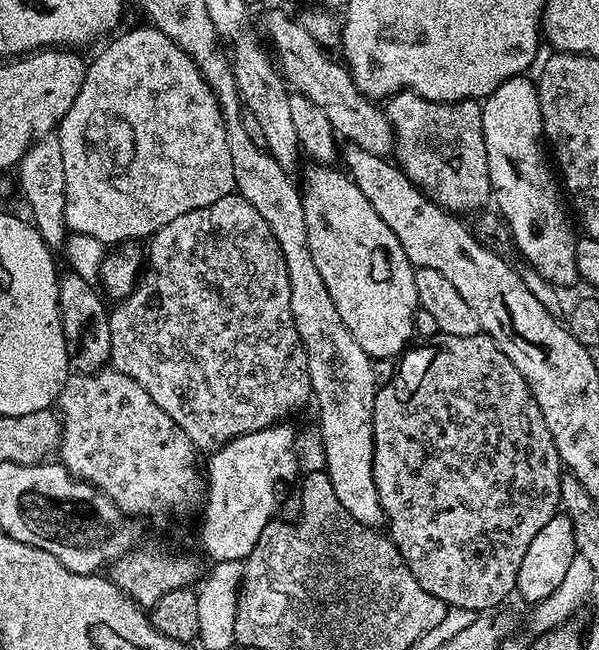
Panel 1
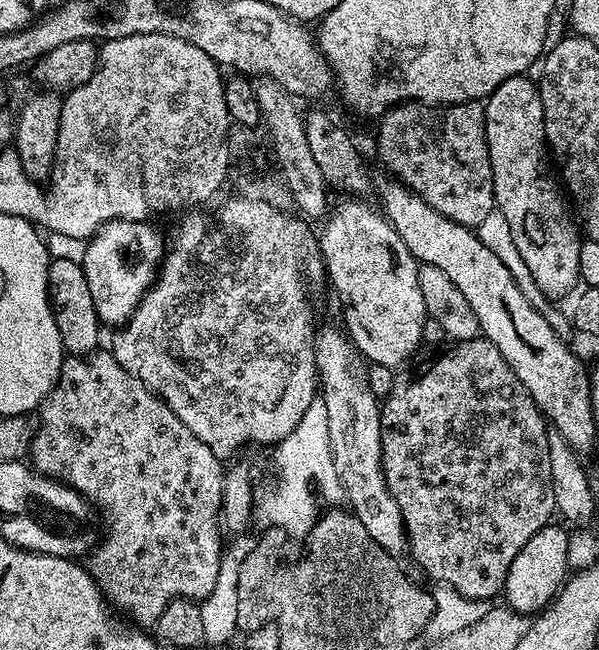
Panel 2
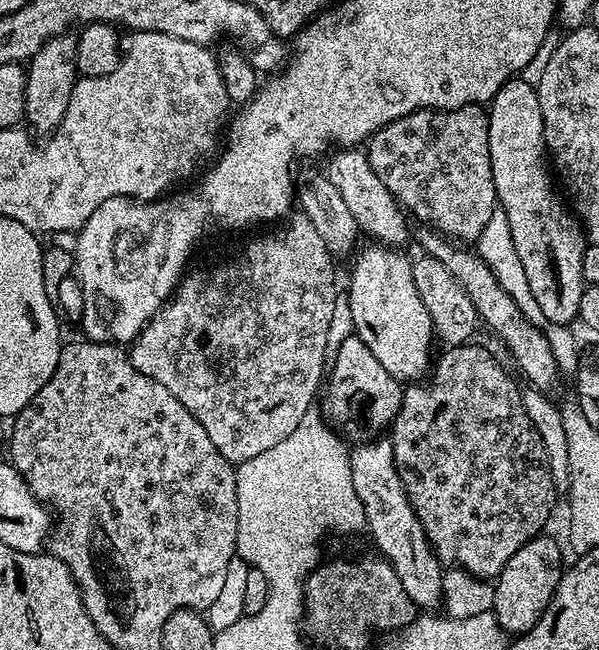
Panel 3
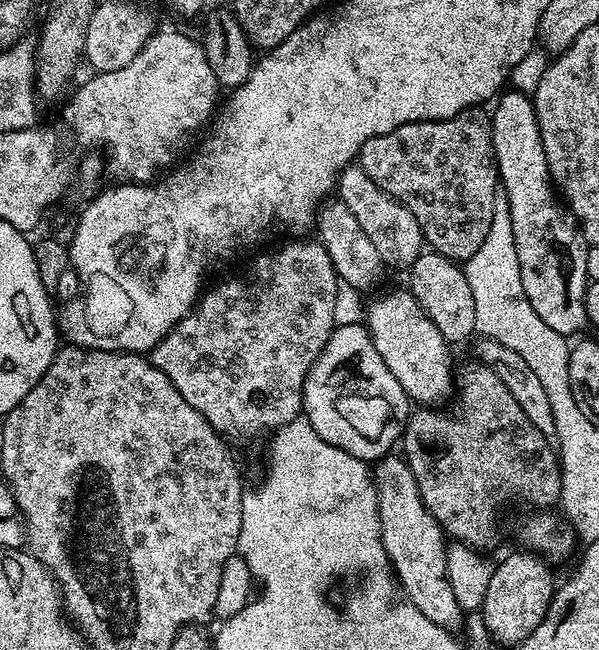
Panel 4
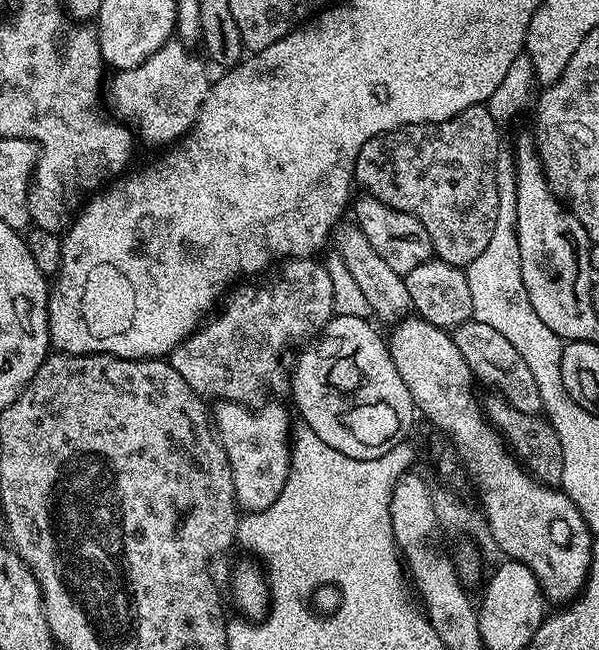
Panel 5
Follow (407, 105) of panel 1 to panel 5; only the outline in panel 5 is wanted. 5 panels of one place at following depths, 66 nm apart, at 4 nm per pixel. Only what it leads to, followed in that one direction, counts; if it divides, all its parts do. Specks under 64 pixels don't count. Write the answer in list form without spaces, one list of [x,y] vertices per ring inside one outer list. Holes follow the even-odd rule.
[[[482,104],[470,106],[454,118],[446,118],[446,122],[407,124],[383,132],[362,146],[356,159],[355,183],[359,187],[361,184],[364,187],[361,189],[378,202],[418,218],[426,226],[426,234],[430,234],[435,259],[465,269],[486,250],[490,234],[494,234],[494,222],[498,218],[496,159],[502,150],[500,132],[501,125]]]

